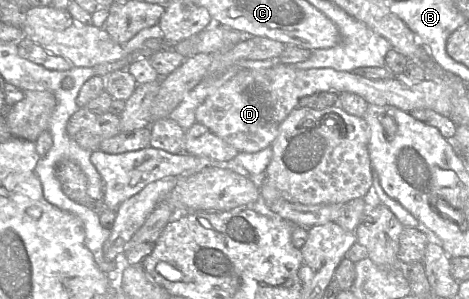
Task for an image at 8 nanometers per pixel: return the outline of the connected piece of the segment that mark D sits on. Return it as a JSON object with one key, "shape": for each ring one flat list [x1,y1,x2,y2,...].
{"shape":[[277,61,270,68,258,70,240,69,237,74,207,96,197,107,195,111,196,123,206,126,212,133,235,147,239,152,258,152,272,145,278,134,280,124,292,110,299,107,298,103,302,97,321,91,332,91,338,94,343,92,355,93,361,96,368,104,378,106,391,105,406,112,411,112,415,109,430,109,445,117,449,117,451,112,451,89,433,79,427,78,418,83,409,83,401,76,372,80,353,72,337,71,332,68,297,69]]}

